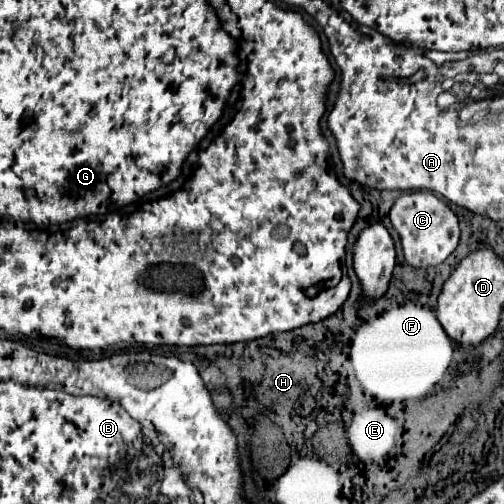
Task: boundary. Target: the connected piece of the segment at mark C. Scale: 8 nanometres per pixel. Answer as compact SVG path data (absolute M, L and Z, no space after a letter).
M415 191L405 193L397 197L397 201L391 207L391 223L395 231L401 237L401 247L405 259L413 267L433 267L443 263L459 245L459 219L457 215L447 207L445 201L439 197L427 193L427 191Z

